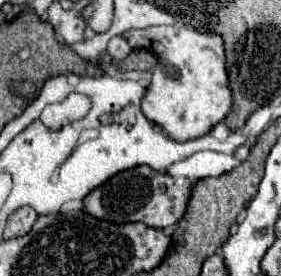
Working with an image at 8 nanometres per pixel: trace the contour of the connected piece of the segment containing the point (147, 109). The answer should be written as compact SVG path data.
M158 25L148 29L134 29L128 31L128 45L132 49L140 49L140 45L152 45L152 51L158 55L158 65L154 67L154 77L146 95L142 99L142 113L156 125L160 125L168 137L174 141L190 141L196 137L206 135L216 123L220 123L226 113L230 111L232 99L228 89L228 75L226 75L226 57L224 57L224 41L216 33L200 33L192 27L172 27L172 25Z

